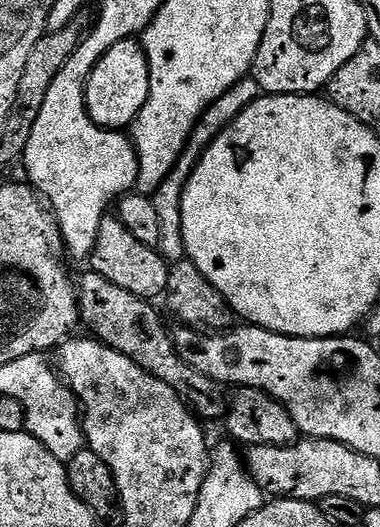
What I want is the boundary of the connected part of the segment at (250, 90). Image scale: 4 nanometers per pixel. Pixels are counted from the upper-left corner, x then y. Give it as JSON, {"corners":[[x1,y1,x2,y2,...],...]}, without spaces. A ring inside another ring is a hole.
{"corners":[[249,76,242,79,238,84,234,84,234,88,230,88,230,92,226,92,222,96,214,98,212,103,205,109,204,115,196,122,196,129,189,134,188,143,178,156,178,160,172,170,167,171,167,173,159,179,160,187,156,190,155,194,151,195,151,199,154,208,158,208,158,232,160,233,160,245,158,249,169,263,183,262,186,258,184,241,182,240,182,196,184,195,186,184,198,164,200,155,203,154,204,149,206,149,206,147,208,147,249,104,261,97,261,94,260,85,256,83,255,78]]}

